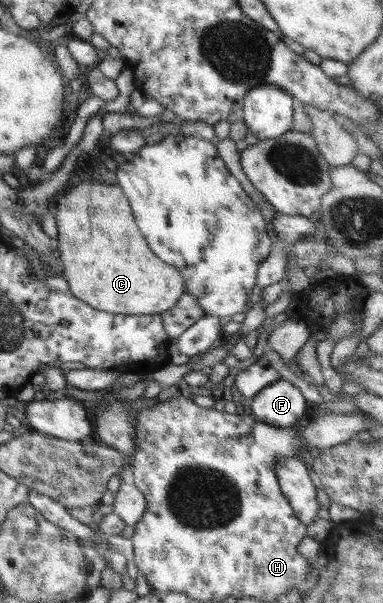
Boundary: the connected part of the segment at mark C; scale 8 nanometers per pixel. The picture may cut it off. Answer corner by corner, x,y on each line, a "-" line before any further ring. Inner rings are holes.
80,183
58,199
55,245
72,295
100,311
154,315
169,310
185,292
180,272
152,253
118,184

